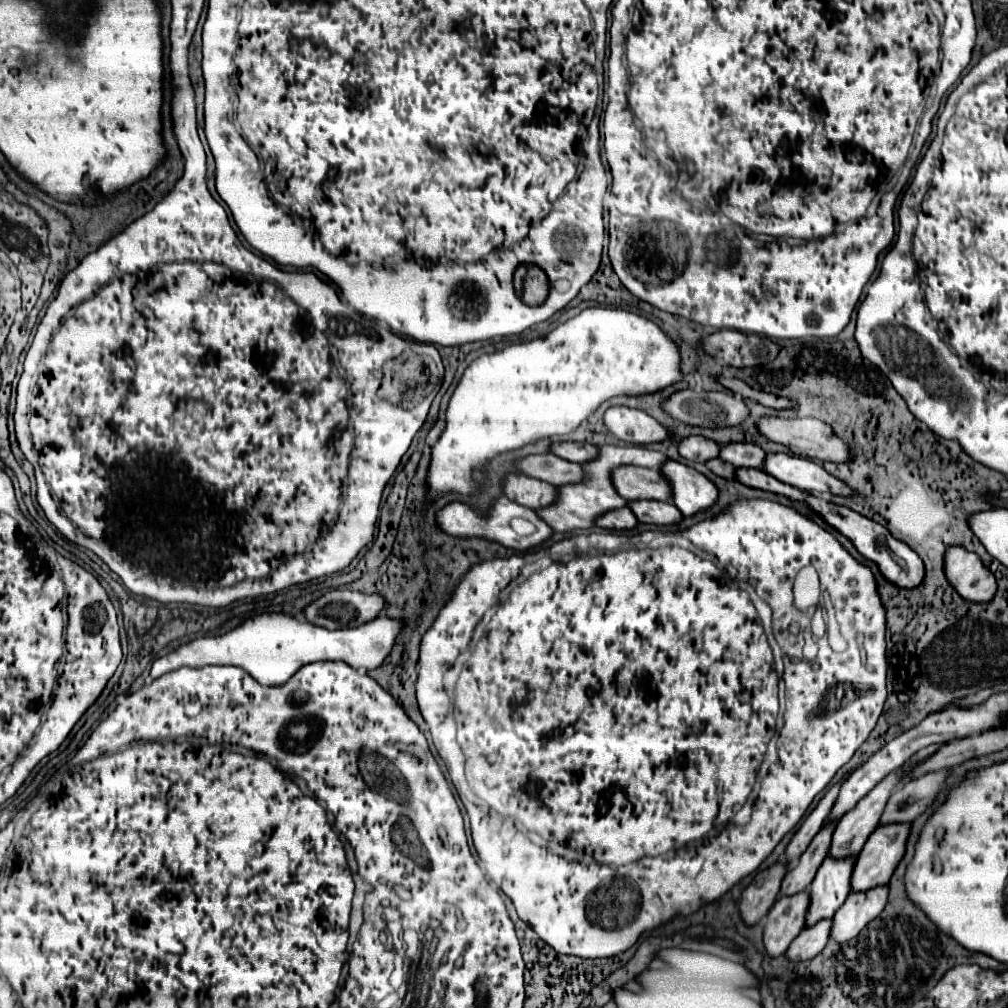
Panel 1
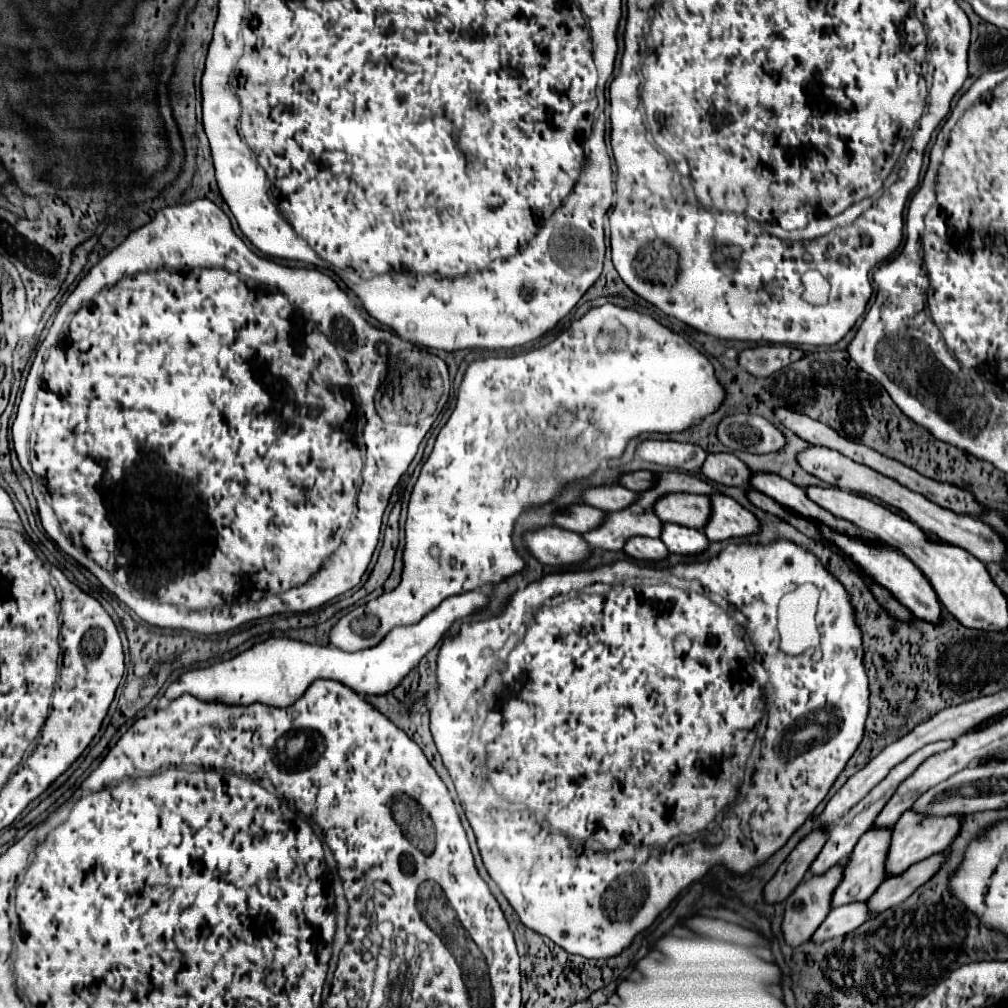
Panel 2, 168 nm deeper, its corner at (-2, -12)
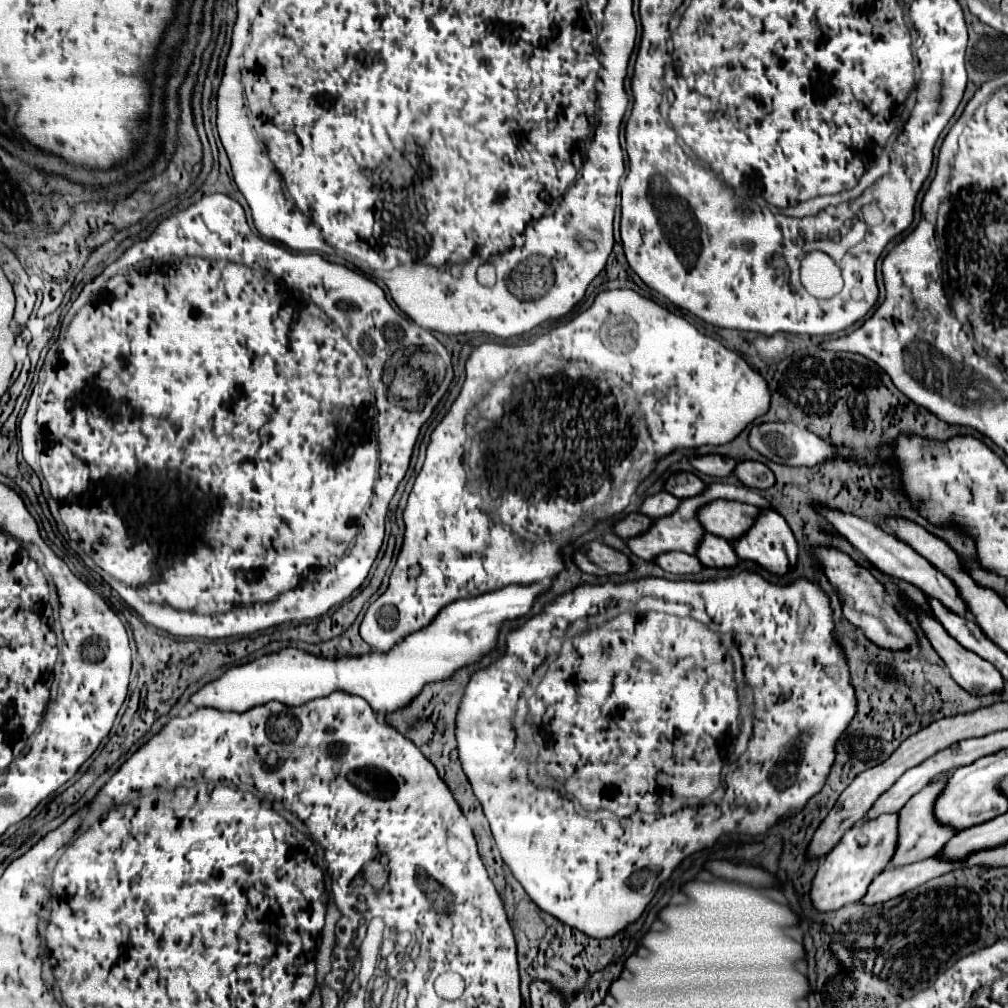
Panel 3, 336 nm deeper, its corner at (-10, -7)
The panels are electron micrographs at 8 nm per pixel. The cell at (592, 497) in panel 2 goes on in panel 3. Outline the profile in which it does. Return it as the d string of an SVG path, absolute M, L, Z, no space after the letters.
M657 492L657 494L645 496L641 500L639 512L649 518L661 518L661 516L671 514L677 508L677 504L679 504L679 500L675 496L671 496L669 492Z

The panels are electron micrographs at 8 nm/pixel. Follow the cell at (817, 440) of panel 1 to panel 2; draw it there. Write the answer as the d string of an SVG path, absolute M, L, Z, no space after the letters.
M813 445L807 451L799 453L797 461L801 463L801 467L805 471L809 471L811 475L819 477L821 481L825 481L825 483L829 483L833 487L839 487L839 489L845 489L845 491L855 491L855 493L867 493L871 497L877 497L885 505L903 511L907 515L907 519L913 521L923 531L929 531L929 533L937 535L939 541L943 541L947 545L955 545L955 547L961 547L961 549L969 551L971 555L975 555L983 563L991 563L991 561L999 563L999 561L1005 559L1003 539L989 525L985 525L985 523L981 523L981 521L977 521L977 519L973 519L969 515L959 515L959 513L955 513L951 509L945 509L945 507L929 501L927 497L923 497L919 493L909 491L907 487L899 485L897 481L893 481L889 477L883 477L881 473L877 473L877 471L865 467L865 465L857 465L851 459L845 459L839 451Z

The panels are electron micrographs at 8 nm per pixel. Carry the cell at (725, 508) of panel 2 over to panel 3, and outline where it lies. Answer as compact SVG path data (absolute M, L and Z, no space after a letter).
M759 508L757 522L741 536L743 538L733 540L731 544L735 546L733 550L737 552L737 556L743 560L753 560L753 562L761 564L763 568L767 568L769 572L775 572L775 574L785 574L797 562L797 540L793 536L791 528L787 526L785 518L781 514L777 514L775 510Z

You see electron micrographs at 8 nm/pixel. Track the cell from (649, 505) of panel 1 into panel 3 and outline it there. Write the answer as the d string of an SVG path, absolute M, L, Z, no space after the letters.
M703 534L695 556L699 558L701 564L705 566L735 566L737 564L737 554L733 552L733 546L729 540L719 538L715 534Z

